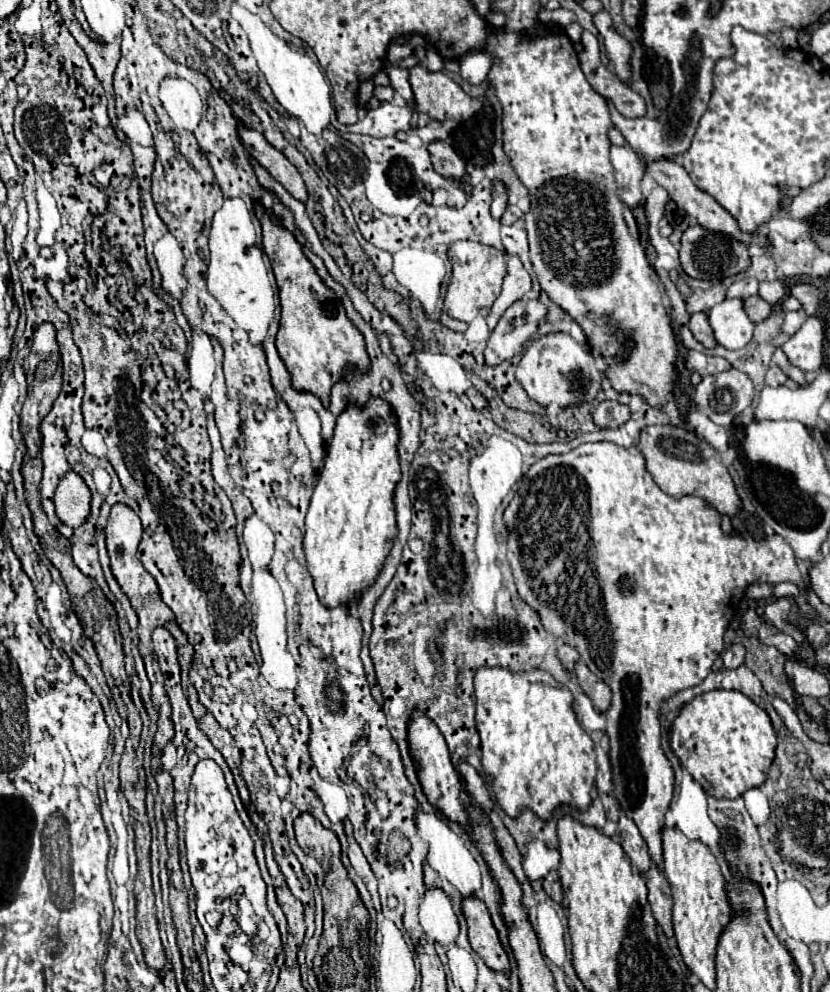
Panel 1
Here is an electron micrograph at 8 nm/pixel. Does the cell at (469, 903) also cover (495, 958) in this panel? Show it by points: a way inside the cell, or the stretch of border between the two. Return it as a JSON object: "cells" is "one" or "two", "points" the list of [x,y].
{"cells":"one","points":[[494,958]]}

